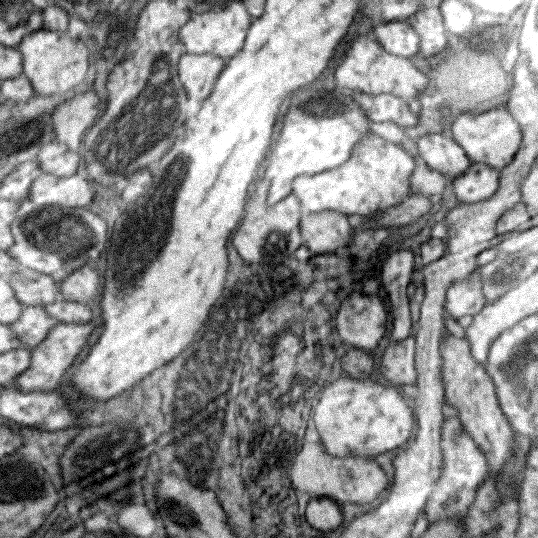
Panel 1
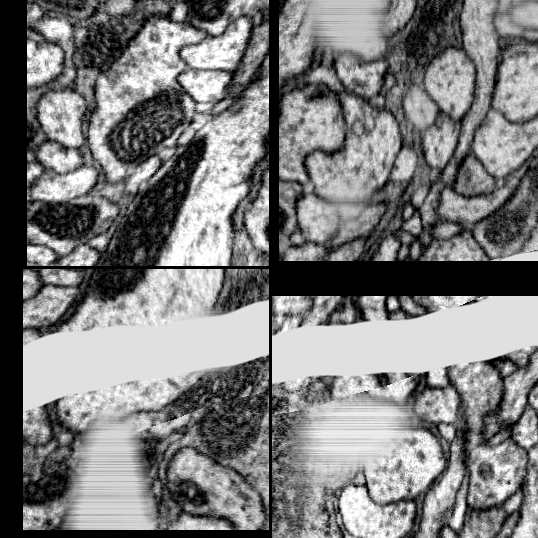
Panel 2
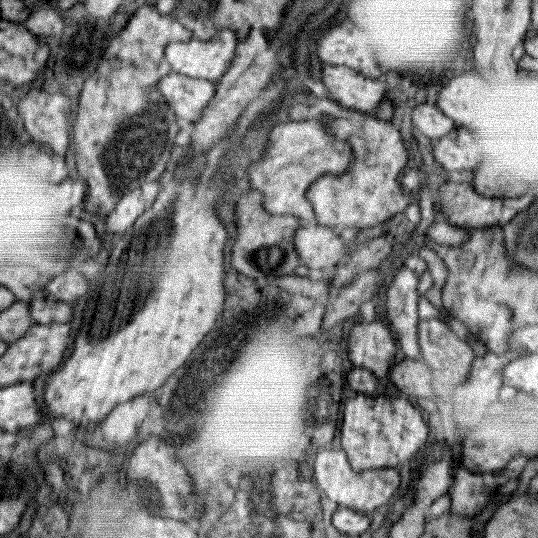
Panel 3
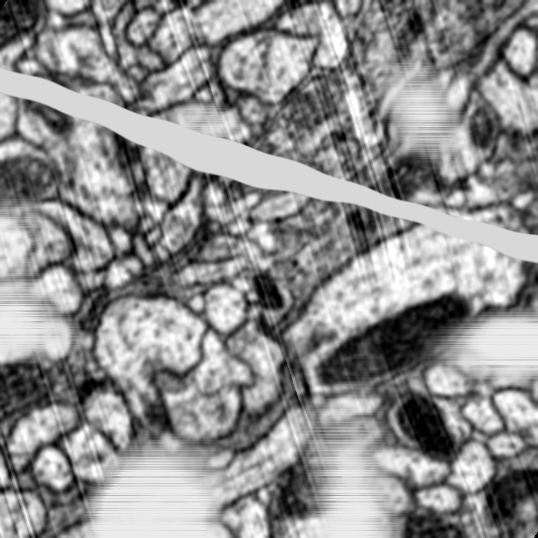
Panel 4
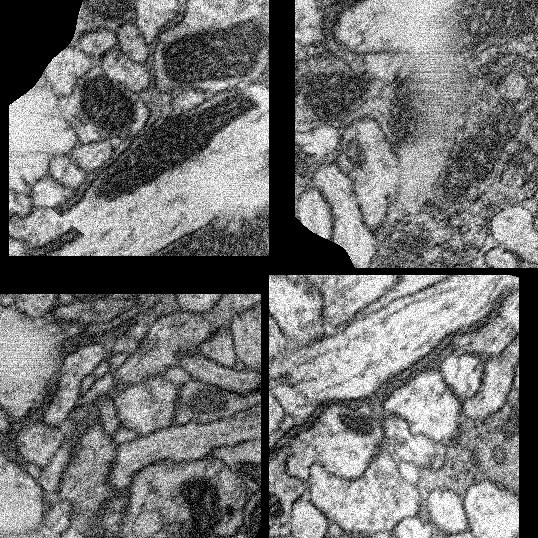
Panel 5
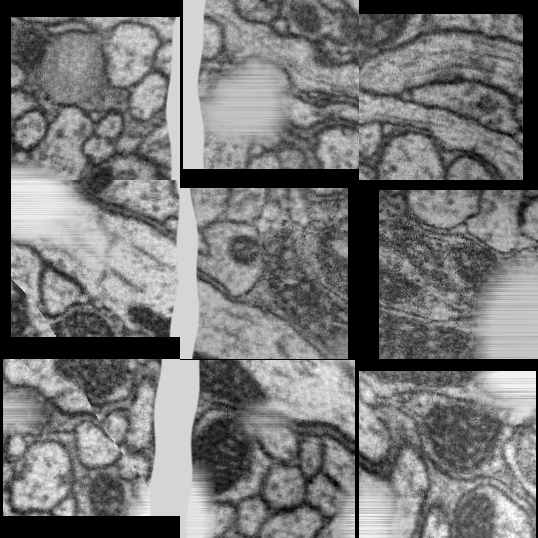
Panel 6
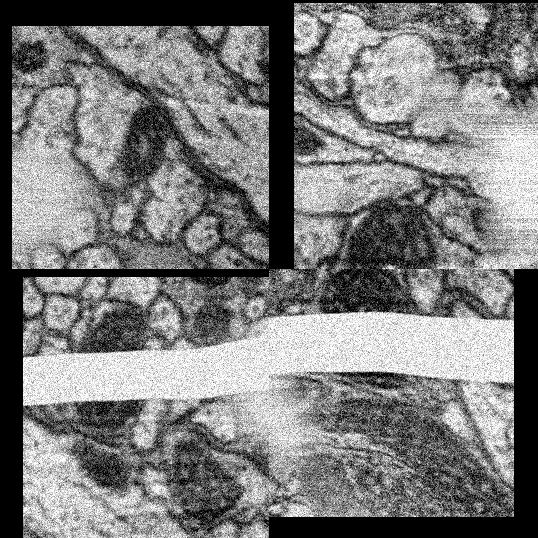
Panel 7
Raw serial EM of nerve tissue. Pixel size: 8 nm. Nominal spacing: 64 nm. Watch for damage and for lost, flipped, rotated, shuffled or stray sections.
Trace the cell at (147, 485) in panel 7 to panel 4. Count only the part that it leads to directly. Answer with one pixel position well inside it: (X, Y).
(339, 407)

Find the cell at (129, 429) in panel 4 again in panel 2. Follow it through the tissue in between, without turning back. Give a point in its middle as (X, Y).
(366, 80)

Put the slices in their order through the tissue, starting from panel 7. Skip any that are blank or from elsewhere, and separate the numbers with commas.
7, 6, 1, 5, 2, 3, 4

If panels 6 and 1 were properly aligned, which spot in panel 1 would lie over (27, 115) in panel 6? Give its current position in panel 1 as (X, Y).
(419, 40)

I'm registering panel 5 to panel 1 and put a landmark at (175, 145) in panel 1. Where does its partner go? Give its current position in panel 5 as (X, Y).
(244, 88)

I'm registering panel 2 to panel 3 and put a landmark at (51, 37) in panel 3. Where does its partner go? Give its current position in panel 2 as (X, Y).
(60, 40)

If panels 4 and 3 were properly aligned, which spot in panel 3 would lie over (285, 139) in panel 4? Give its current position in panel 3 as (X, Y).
(318, 369)

